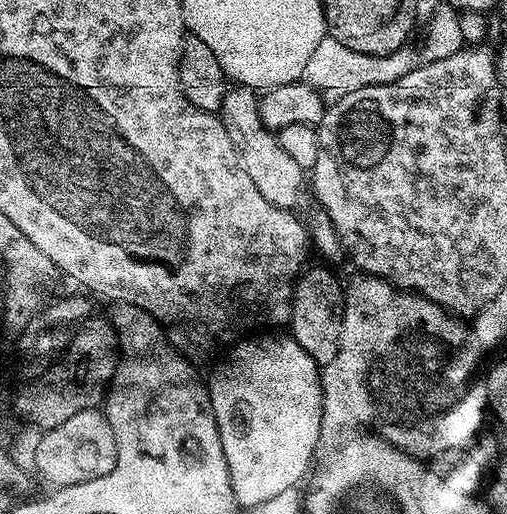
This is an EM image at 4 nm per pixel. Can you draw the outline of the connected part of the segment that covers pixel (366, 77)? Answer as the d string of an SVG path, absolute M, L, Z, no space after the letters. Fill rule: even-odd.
M441 2L438 10L434 10L432 16L427 17L428 29L424 32L424 49L420 56L411 52L411 47L405 46L399 52L390 54L366 54L358 50L350 50L346 42L338 42L331 34L327 34L314 49L314 54L307 59L303 74L303 81L311 88L317 88L325 101L331 102L342 98L346 94L354 94L354 90L362 90L362 86L382 86L386 82L398 82L411 68L417 67L423 61L425 64L439 60L441 62L451 61L454 54L465 47L462 38L462 29L458 27L460 12L453 8L451 3Z

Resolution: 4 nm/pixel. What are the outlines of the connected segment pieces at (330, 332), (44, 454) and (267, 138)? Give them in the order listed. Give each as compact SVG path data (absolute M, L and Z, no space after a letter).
M310 268L301 271L296 289L292 292L290 335L298 342L298 346L302 346L302 350L306 350L306 354L310 354L310 358L314 358L318 366L323 366L334 362L334 354L338 354L345 289L342 284L340 288L330 269Z
M99 407L83 408L58 426L47 429L38 444L36 472L56 488L74 486L110 474L116 465L116 439L108 417Z
M243 86L229 87L219 115L226 126L226 134L230 134L230 142L234 142L234 148L242 158L247 174L266 198L266 202L279 208L300 210L308 198L310 200L310 184L306 179L306 169L298 166L298 162L294 162L294 158L290 158L290 154L282 150L279 137L262 122L257 93Z

